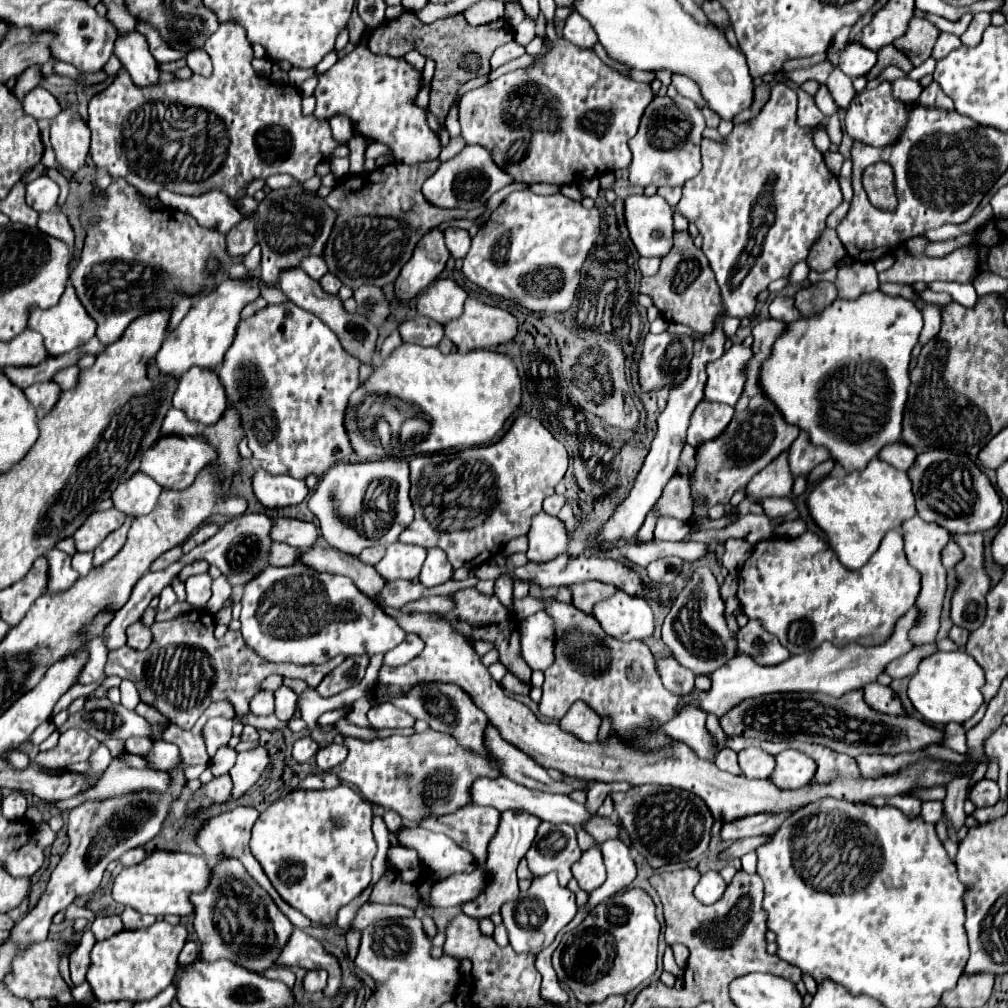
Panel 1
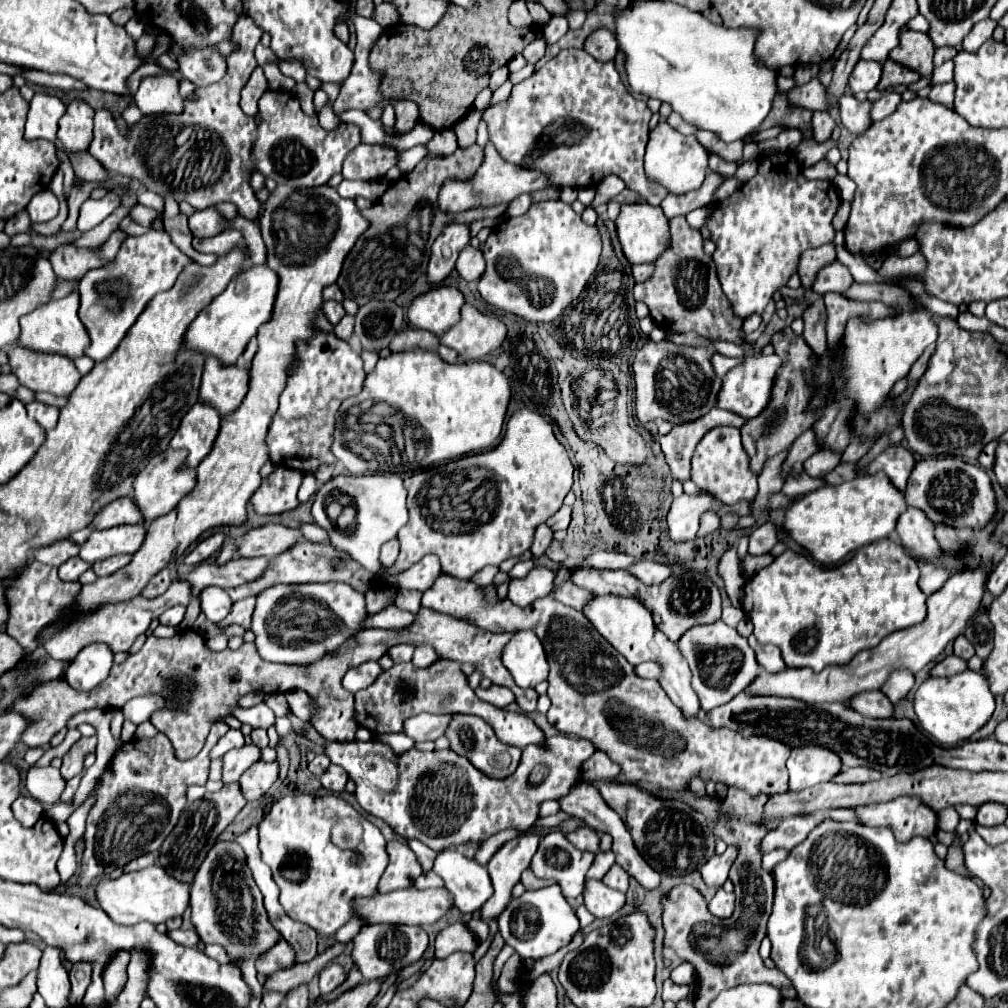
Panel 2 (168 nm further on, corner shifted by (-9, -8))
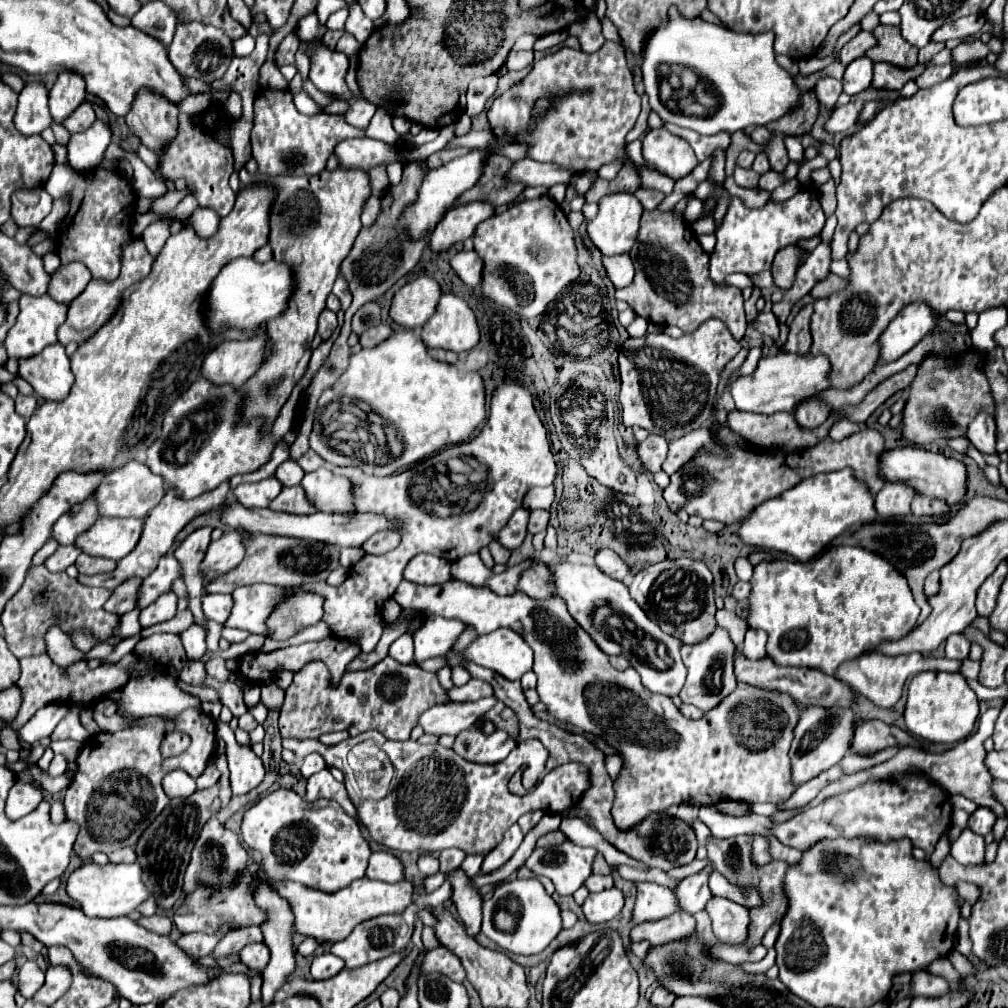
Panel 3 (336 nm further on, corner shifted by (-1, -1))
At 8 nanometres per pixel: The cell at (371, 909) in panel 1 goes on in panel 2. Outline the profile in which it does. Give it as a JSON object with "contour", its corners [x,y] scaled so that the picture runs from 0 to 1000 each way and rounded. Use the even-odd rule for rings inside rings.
{"contour":[[[332,936],[328,939],[324,939],[320,945],[316,945],[313,951],[309,951],[307,955],[295,955],[287,961],[275,963],[271,967],[267,967],[263,981],[273,981],[273,983],[289,983],[301,975],[307,975],[311,969],[314,969],[318,965],[318,961],[330,951],[336,949],[342,943],[342,936]]]}

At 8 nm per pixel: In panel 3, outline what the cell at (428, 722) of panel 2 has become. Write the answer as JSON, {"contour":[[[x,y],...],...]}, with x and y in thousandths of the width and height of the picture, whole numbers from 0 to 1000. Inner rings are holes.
{"contour":[[[477,692],[471,696],[455,696],[455,698],[432,698],[430,702],[426,702],[424,706],[418,708],[416,712],[416,720],[420,720],[420,724],[424,728],[447,728],[453,730],[455,726],[467,722],[473,714],[477,714],[489,700],[491,700],[493,692]]]}

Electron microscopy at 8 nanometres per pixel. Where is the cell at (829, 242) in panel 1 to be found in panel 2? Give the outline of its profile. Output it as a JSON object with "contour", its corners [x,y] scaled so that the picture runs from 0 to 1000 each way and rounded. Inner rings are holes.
{"contour":[[[820,241],[818,245],[809,245],[799,249],[799,253],[795,253],[795,265],[793,265],[793,275],[797,285],[805,287],[807,279],[811,277],[811,271],[828,257],[830,257],[828,241]]]}

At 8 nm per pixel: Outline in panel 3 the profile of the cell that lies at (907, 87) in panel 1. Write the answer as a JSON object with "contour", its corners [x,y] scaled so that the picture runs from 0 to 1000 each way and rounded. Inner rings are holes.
{"contour":[[[850,99],[850,101],[842,101],[840,105],[834,105],[834,107],[826,109],[822,119],[816,125],[818,131],[822,131],[822,133],[834,133],[834,131],[844,129],[848,125],[848,121],[850,121],[854,105],[856,105],[856,101]]]}

